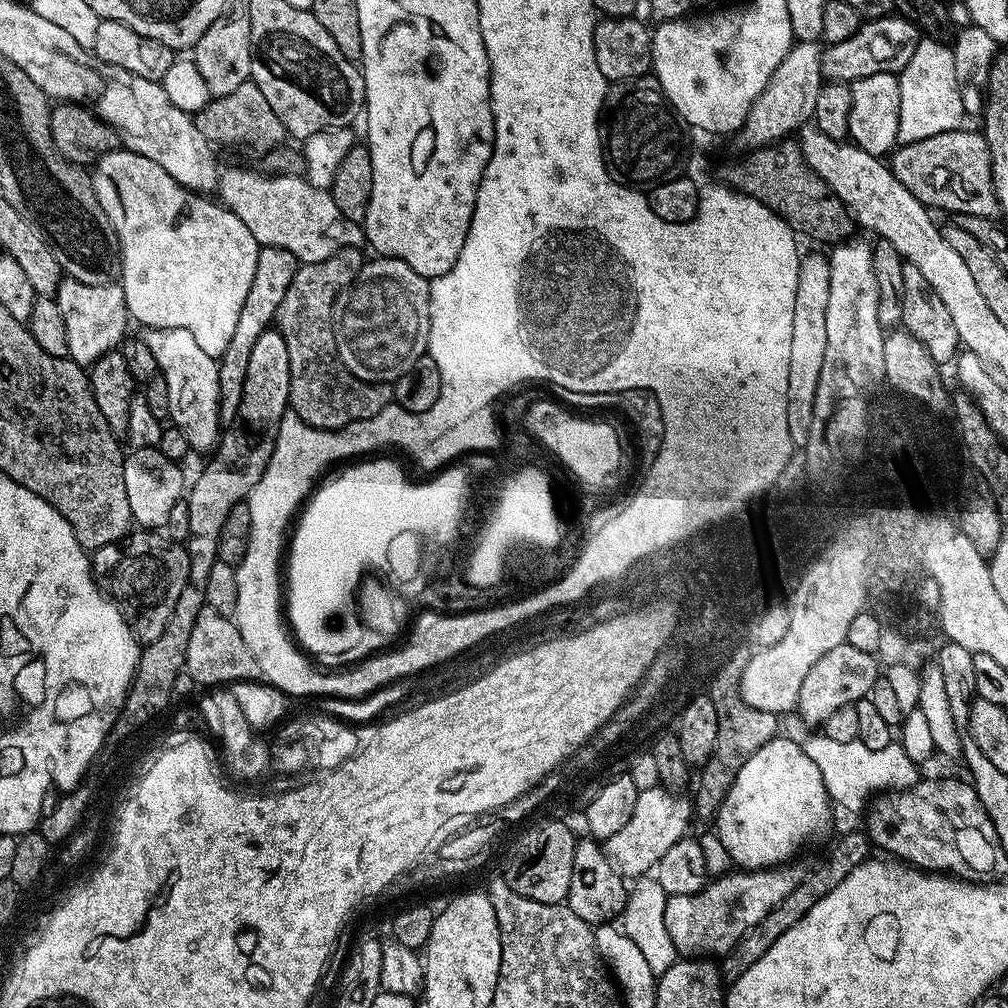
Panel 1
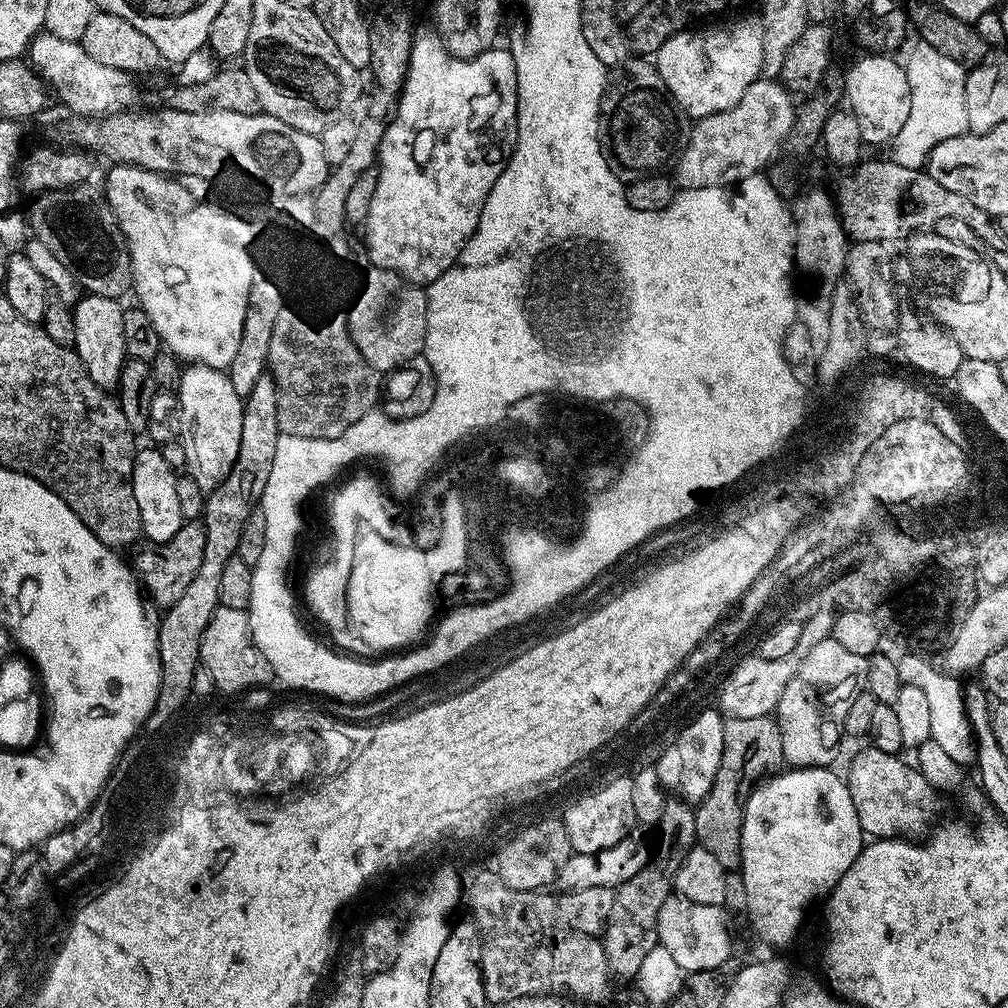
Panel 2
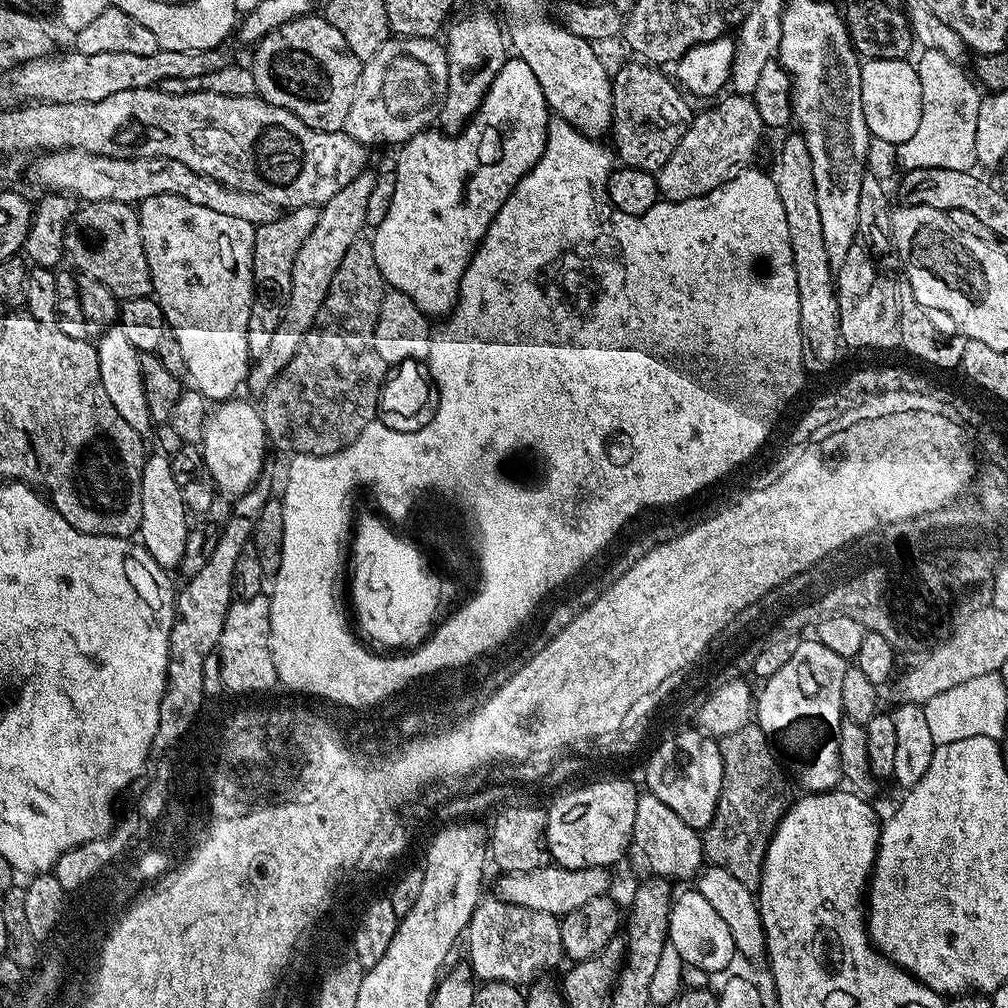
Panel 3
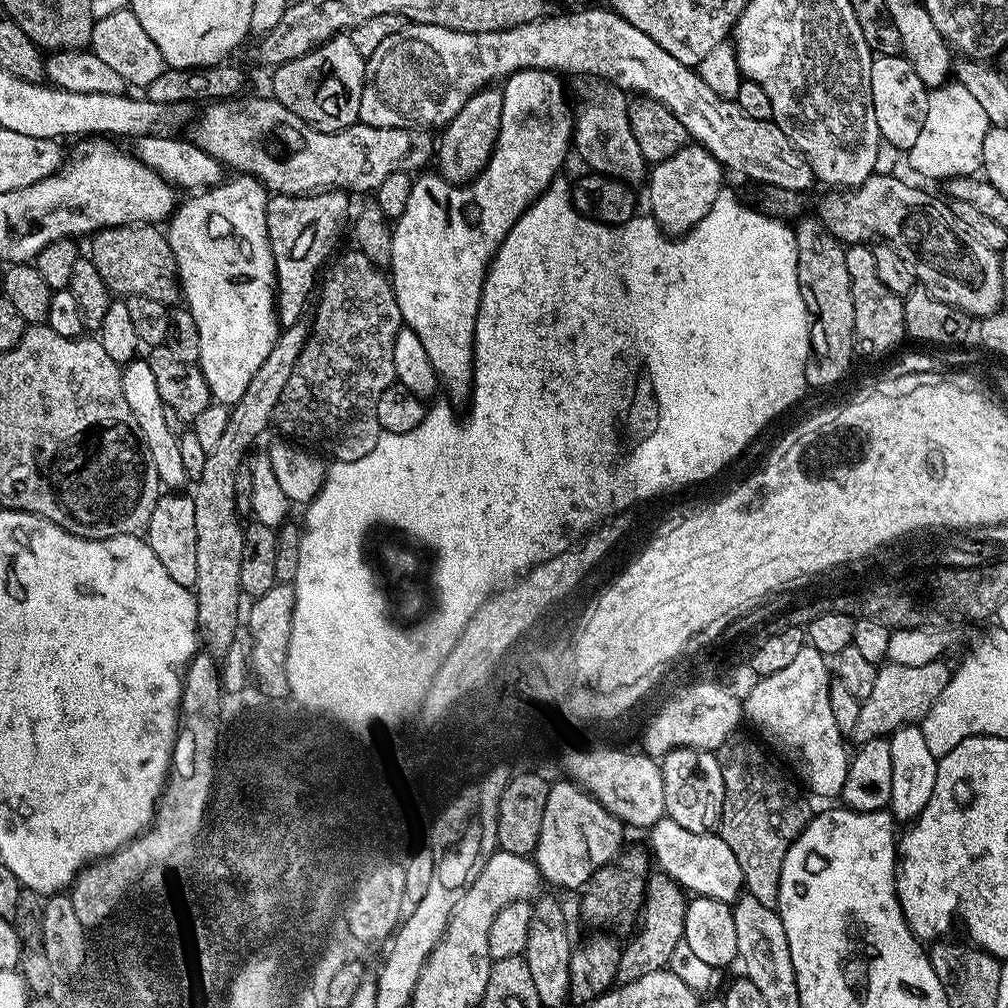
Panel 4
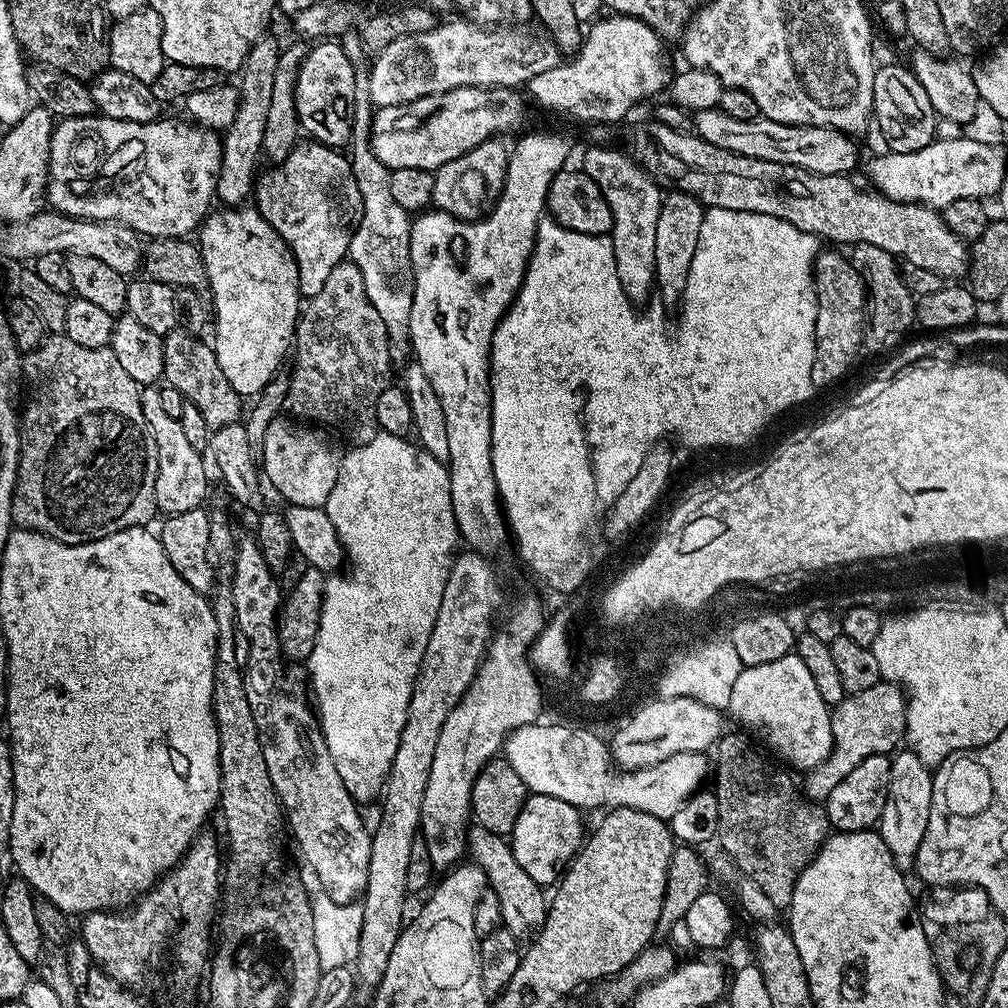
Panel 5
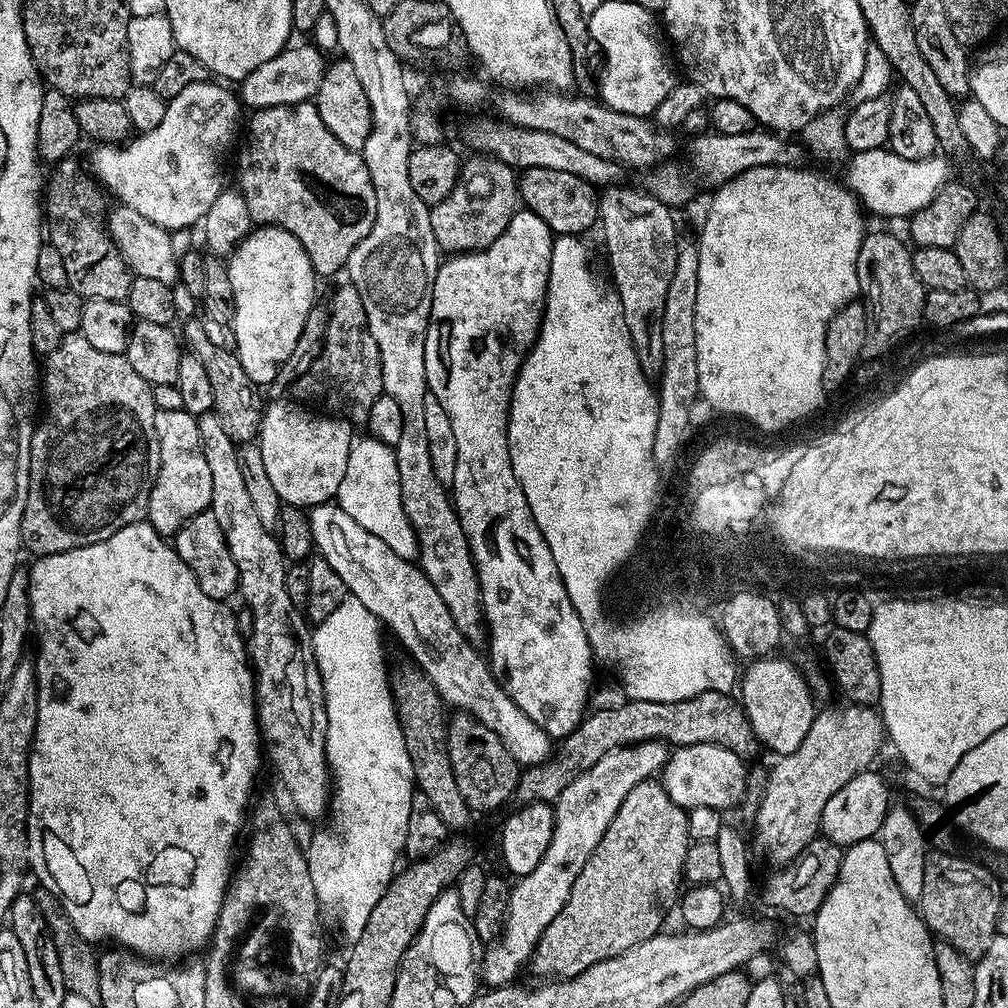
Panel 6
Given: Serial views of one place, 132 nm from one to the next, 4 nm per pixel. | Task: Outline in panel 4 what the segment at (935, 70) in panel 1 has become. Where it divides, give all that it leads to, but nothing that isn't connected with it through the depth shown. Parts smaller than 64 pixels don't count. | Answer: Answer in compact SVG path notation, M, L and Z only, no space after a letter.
M955 80L946 82L928 93L921 133L906 152L908 164L926 178L949 180L956 176L975 175L983 167L982 145L990 127L986 110L971 96L970 90Z

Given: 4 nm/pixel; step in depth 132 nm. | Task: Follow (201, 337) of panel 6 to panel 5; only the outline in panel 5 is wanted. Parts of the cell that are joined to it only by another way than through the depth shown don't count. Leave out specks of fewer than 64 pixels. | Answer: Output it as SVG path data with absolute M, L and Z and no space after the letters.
M176 327L173 332L167 332L164 341L164 375L163 379L169 385L180 391L187 403L202 410L202 418L206 418L209 429L230 426L241 419L240 404L242 397L236 393L234 386L222 374L222 366L218 364L216 349L211 343L203 344L199 335Z

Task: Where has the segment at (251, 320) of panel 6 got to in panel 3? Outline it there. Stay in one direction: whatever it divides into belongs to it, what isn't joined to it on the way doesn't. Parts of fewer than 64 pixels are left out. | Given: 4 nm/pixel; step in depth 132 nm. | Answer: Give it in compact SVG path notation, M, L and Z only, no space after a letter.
M162 194L154 198L146 198L138 205L140 213L140 229L142 230L142 242L146 250L146 258L150 262L152 274L152 291L154 299L160 304L164 315L165 325L170 326L170 336L182 346L182 354L188 367L188 375L194 385L195 391L201 392L205 400L209 402L223 402L231 400L236 392L247 381L250 367L248 354L248 323L250 322L250 310L252 309L252 251L254 250L254 238L256 228L242 218L230 218L230 214L218 214L218 210L206 210L206 206L198 206L194 202L186 202L186 198L178 198L170 194Z

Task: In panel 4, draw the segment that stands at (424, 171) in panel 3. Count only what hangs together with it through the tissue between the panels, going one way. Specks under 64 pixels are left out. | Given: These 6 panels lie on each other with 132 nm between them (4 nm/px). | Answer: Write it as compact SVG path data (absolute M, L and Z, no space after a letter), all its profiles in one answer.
M531 68L530 70L522 70L515 72L513 76L509 76L503 81L502 91L502 122L498 130L498 138L496 139L496 148L492 151L492 156L488 160L488 165L476 175L475 180L471 180L468 184L451 184L449 180L443 180L438 174L432 176L417 175L412 181L412 189L410 190L410 198L406 202L406 210L402 210L402 214L394 221L394 231L392 233L392 259L390 261L390 279L392 289L396 295L398 302L398 310L403 327L414 330L414 334L418 334L418 338L422 338L422 347L426 349L426 354L430 358L430 366L434 366L437 377L448 387L448 392L452 396L469 395L470 389L474 383L472 374L472 345L474 344L474 334L476 333L476 319L478 318L478 310L480 309L480 299L482 298L482 290L484 289L484 279L488 276L488 266L495 258L496 252L500 248L500 243L506 238L506 234L514 226L514 222L518 222L518 218L527 210L528 205L532 204L539 196L552 185L552 181L557 179L560 167L564 164L568 152L570 156L570 141L572 139L572 129L574 127L574 116L568 112L568 100L564 97L564 88L560 85L561 77L557 73L543 72L541 68Z

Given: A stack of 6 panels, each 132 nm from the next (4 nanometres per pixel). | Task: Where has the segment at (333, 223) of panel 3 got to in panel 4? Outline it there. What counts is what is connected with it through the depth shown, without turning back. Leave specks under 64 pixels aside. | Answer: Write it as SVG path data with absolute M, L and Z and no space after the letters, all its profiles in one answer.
M302 319L294 326L284 328L276 337L270 354L266 354L266 362L262 362L262 366L258 366L258 374L250 378L246 394L231 405L226 431L218 446L208 453L206 466L202 466L202 474L194 482L196 492L193 491L191 497L194 502L194 530L198 530L198 578L194 589L198 636L203 643L204 640L208 643L207 651L212 654L224 654L228 650L238 638L236 623L242 620L240 575L245 525L240 524L240 516L236 513L236 479L240 476L240 463L244 455L245 460L249 455L248 447L270 428L278 398L282 398L282 390L286 390L290 374L294 374L294 366L302 354L309 331L309 321Z

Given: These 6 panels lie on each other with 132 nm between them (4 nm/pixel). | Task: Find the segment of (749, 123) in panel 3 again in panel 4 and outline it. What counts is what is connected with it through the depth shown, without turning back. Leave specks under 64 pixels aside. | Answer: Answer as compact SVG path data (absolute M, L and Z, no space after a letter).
M689 142L662 163L651 165L646 176L647 211L660 223L662 231L673 238L679 238L695 224L702 222L706 214L710 214L714 202L725 187L724 176L725 169L702 145Z

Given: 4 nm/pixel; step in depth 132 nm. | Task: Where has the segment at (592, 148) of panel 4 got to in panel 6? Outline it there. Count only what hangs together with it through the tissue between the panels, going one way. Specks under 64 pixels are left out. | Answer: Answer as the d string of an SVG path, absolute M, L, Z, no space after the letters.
M608 186L599 197L599 223L604 224L604 244L612 266L614 291L620 298L622 314L640 365L649 377L659 377L662 366L662 310L666 290L676 265L676 220L673 209L658 202L648 191L625 186Z

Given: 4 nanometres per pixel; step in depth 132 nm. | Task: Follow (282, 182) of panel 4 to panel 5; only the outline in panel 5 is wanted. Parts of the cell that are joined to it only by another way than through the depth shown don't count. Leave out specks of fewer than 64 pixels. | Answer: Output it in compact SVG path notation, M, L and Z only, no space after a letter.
M456 87L442 95L416 99L402 107L376 108L369 143L378 160L391 171L418 169L435 172L446 162L469 153L486 140L516 131L519 133L526 118L524 100L525 95L515 88Z

